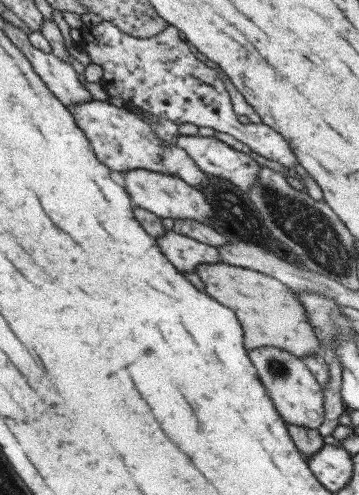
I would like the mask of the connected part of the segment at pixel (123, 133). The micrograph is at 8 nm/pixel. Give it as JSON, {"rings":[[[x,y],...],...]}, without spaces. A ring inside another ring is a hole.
{"rings":[[[88,101],[80,105],[68,105],[68,112],[74,123],[83,131],[96,159],[108,169],[125,172],[143,169],[152,172],[164,172],[177,175],[184,183],[201,189],[207,182],[207,176],[185,152],[176,145],[167,145],[167,149],[158,139],[153,126],[141,120],[127,106],[114,107],[107,101]]]}

